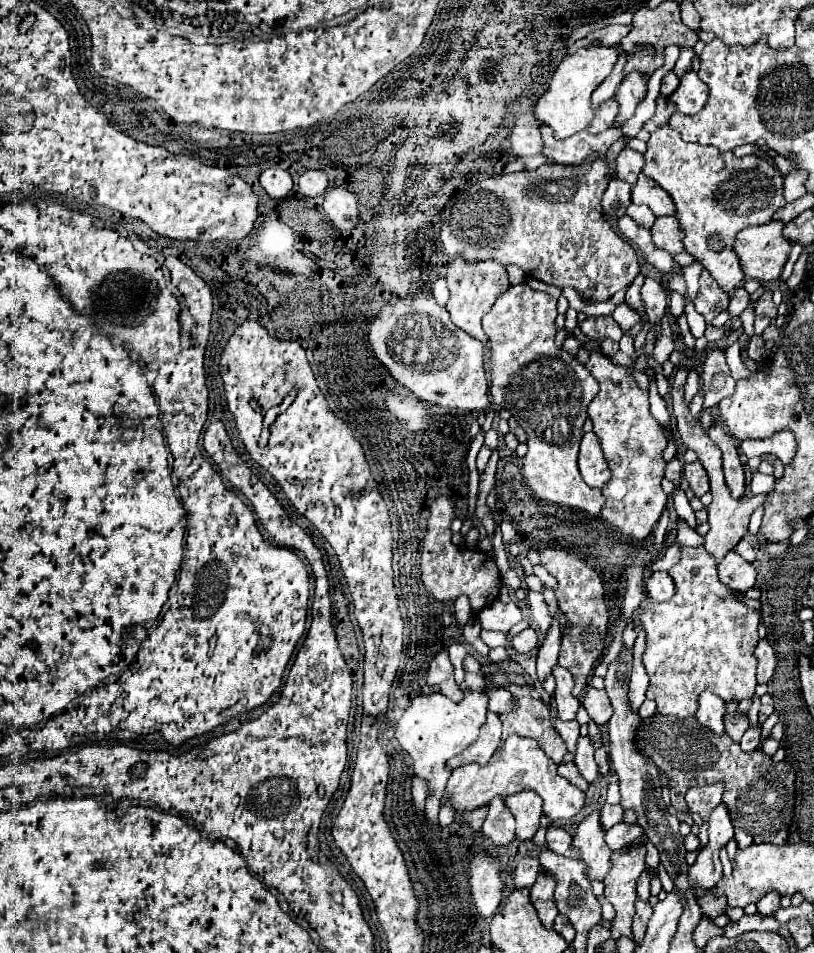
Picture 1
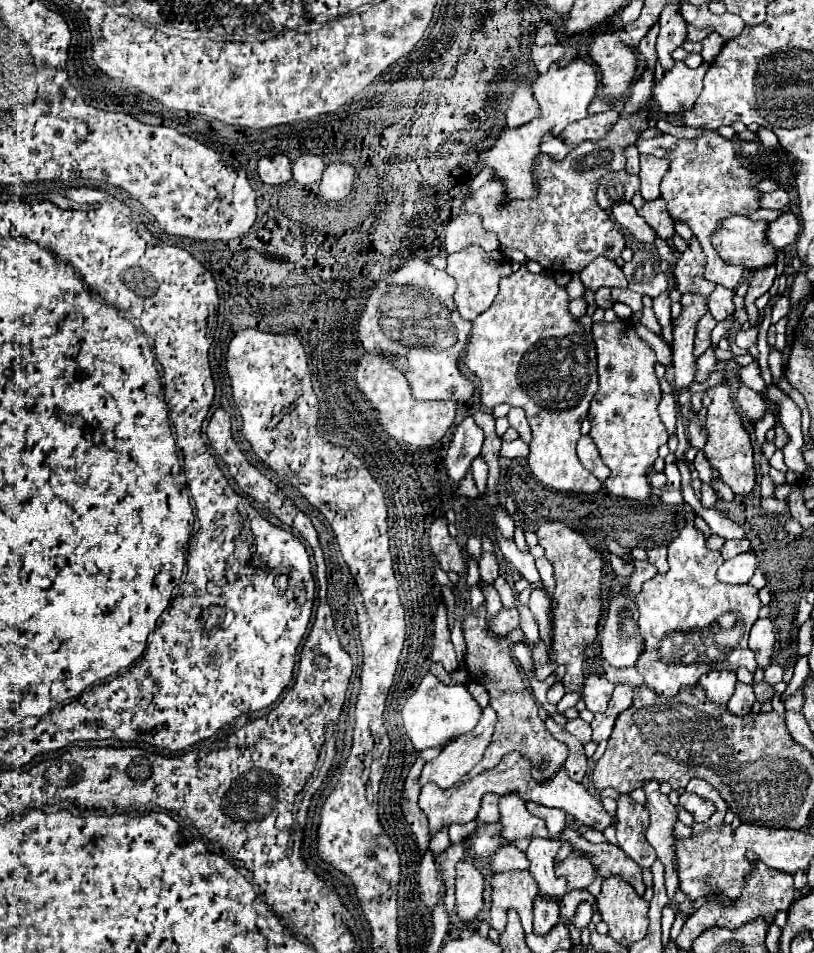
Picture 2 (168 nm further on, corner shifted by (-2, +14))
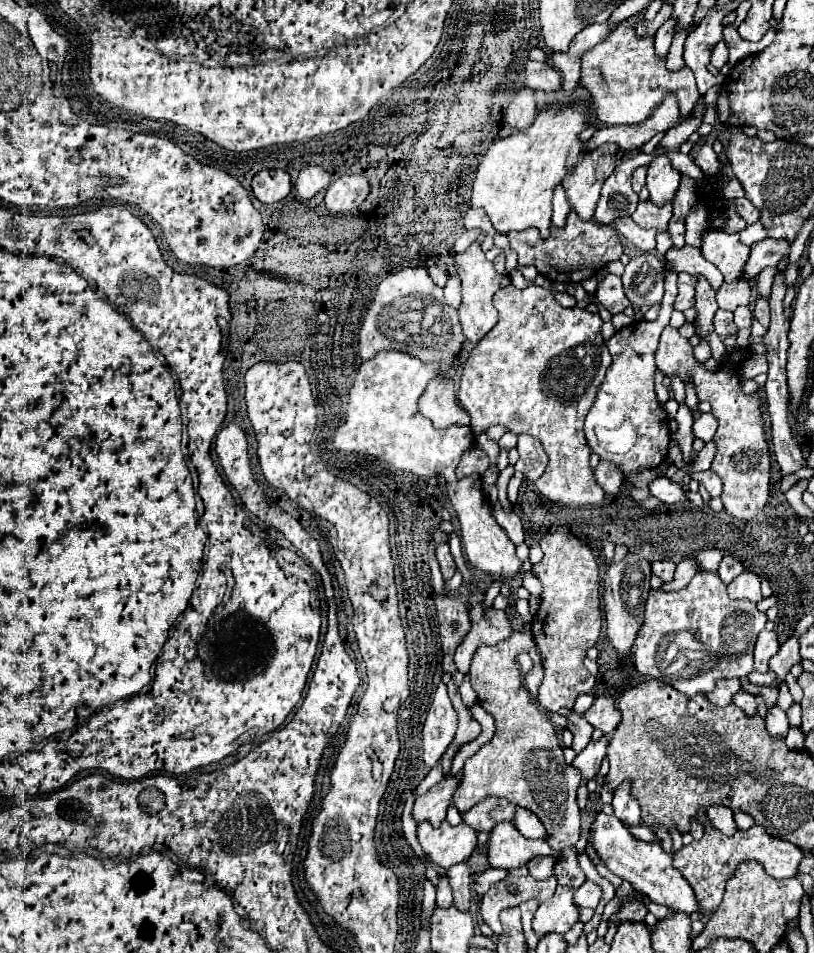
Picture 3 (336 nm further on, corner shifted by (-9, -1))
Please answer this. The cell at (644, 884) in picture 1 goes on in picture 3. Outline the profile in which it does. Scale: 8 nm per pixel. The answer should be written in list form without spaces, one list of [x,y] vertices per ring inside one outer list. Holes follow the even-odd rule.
[[[622,783],[622,787],[616,789],[614,799],[612,799],[612,807],[614,807],[614,815],[618,819],[622,819],[628,825],[634,827],[642,827],[642,817],[640,817],[640,805],[636,799],[630,797],[630,783]]]

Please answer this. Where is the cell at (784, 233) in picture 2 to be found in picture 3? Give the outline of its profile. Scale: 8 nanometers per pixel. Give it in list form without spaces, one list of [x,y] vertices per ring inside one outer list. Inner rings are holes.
[[[762,239],[754,243],[750,259],[744,269],[744,279],[754,279],[764,267],[778,267],[782,259],[788,259],[790,255],[790,243],[782,243],[776,239]]]

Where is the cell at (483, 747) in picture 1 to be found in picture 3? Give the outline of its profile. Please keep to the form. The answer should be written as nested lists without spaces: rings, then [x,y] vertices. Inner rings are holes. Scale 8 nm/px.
[[[462,773],[448,775],[440,783],[436,783],[434,787],[428,789],[428,792],[420,799],[416,799],[416,803],[414,803],[414,809],[412,809],[414,819],[418,823],[428,819],[434,827],[438,827],[446,819],[446,809],[450,805],[452,795],[458,789],[458,783],[462,783]]]

